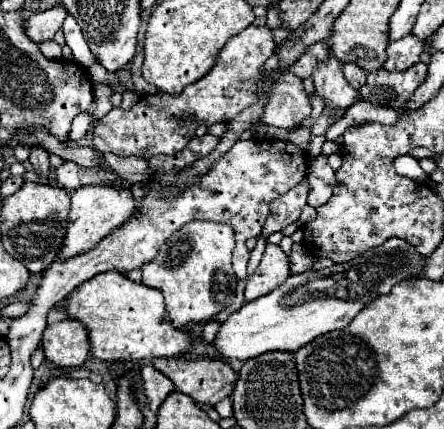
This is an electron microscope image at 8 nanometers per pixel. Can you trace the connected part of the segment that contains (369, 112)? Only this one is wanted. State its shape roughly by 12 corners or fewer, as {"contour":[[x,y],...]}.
{"contour":[[356,101],[346,117],[330,125],[326,139],[338,139],[348,127],[368,121],[394,123],[398,113]]}

